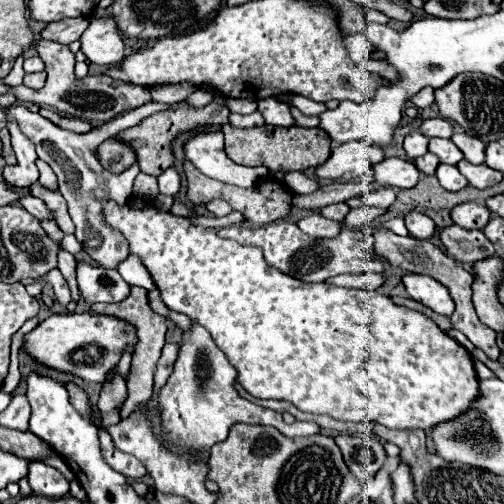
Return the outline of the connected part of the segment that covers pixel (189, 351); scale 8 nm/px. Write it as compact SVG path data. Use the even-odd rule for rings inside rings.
M192 324L192 330L184 334L184 340L180 344L180 356L174 364L174 374L160 392L164 440L192 448L194 452L202 452L226 440L230 426L236 422L274 426L288 438L320 434L322 428L316 422L295 421L295 424L286 424L282 420L282 414L244 400L236 392L234 382L236 382L236 370L232 368L232 364L228 364L224 352L220 352L216 344L212 344L212 336L208 336L204 328Z

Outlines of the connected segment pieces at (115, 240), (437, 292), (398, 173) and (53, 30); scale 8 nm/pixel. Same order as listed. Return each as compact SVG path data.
M150 102L150 104L144 104L144 106L136 108L136 110L128 110L128 112L120 114L120 116L116 116L110 122L104 122L102 126L94 128L88 134L74 134L74 132L68 132L68 130L62 130L56 124L52 124L50 120L42 118L40 114L30 112L24 106L12 106L10 108L10 116L20 124L20 130L36 144L38 158L42 158L46 164L50 164L52 170L56 172L58 190L66 198L68 212L70 212L70 216L72 216L72 220L76 224L76 238L82 244L82 248L88 252L88 256L102 268L116 270L118 264L128 258L128 248L126 248L124 240L120 240L118 232L112 232L112 228L108 228L108 224L104 224L104 218L100 216L102 206L100 206L98 198L112 198L118 204L124 204L126 198L132 196L132 184L134 184L134 178L140 174L140 168L137 163L134 163L122 174L108 172L96 160L94 148L100 142L104 142L106 138L110 138L110 136L114 136L114 134L118 134L118 132L122 132L126 128L136 126L140 120L152 116L154 112L168 110L168 108L172 108L172 106L162 104L162 102Z
M404 274L402 284L406 286L406 292L412 300L422 302L424 306L432 308L434 312L438 312L442 316L452 314L454 304L452 304L448 290L434 278L424 276L424 274Z
M384 158L376 168L376 182L384 186L394 186L394 188L412 188L416 186L420 172L414 166L414 162L404 160L404 158Z
M66 18L62 22L46 24L40 36L46 40L60 42L60 44L70 44L78 40L86 28L88 28L88 18Z

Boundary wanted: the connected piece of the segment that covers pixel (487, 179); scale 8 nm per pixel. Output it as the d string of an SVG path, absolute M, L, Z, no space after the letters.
M460 160L456 166L468 178L470 186L474 186L474 188L490 188L490 186L494 186L494 184L498 184L502 180L502 172L492 170L486 164L474 166L468 160Z

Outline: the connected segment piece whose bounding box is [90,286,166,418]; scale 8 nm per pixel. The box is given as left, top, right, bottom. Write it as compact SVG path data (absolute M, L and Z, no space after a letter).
M132 286L132 296L128 296L128 300L120 302L120 304L94 304L90 308L92 312L98 312L98 314L110 314L110 316L116 316L128 324L132 324L136 328L136 334L138 334L138 342L136 342L136 354L132 358L132 376L128 378L128 398L120 410L120 416L130 416L140 404L148 402L154 394L154 368L156 368L156 362L160 358L160 350L164 346L164 336L166 336L166 318L156 314L150 306L148 306L148 300L146 300L146 290L144 288L138 288L138 286Z

